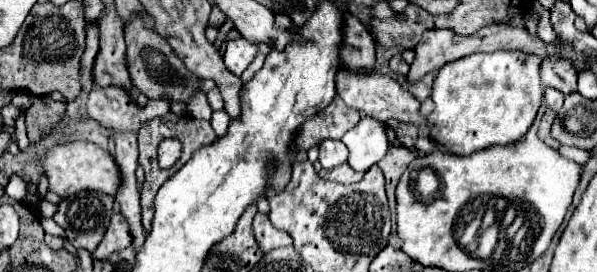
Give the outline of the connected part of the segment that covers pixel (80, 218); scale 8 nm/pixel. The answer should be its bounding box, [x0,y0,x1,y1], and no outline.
[53,192,113,252]

